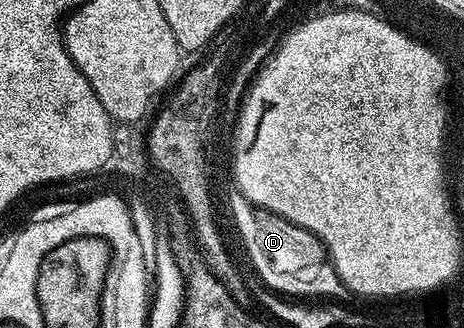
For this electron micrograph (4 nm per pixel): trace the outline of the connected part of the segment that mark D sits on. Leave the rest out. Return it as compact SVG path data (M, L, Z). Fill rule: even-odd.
M244 194L234 196L234 213L237 213L238 225L242 233L246 233L246 241L250 241L250 253L257 261L258 270L271 290L279 289L284 295L294 295L294 283L298 285L298 277L308 267L326 267L330 253L326 245L316 234L284 219L267 209L259 209Z

